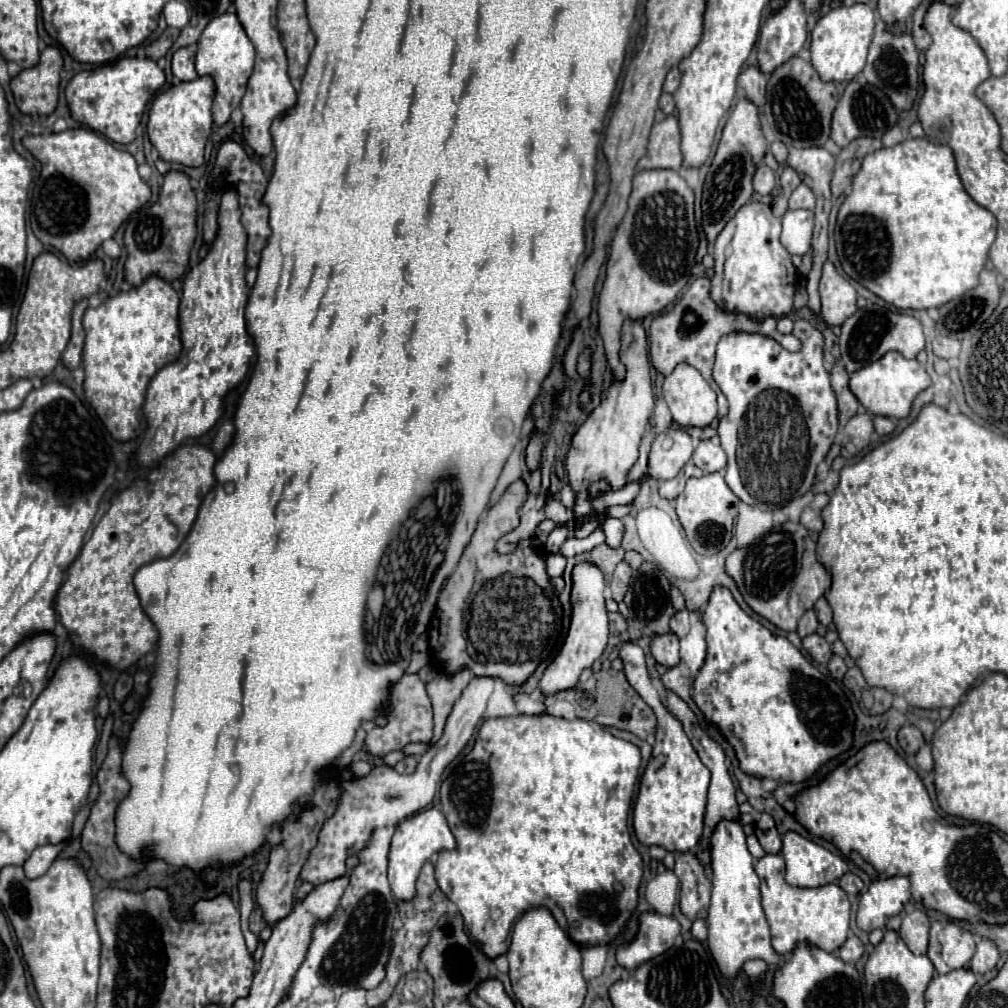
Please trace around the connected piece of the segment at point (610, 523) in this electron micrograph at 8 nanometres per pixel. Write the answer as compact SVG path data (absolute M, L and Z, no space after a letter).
M601 520L601 524L599 524L603 530L605 530L605 534L607 534L607 544L611 546L611 548L617 548L619 544L621 544L621 536L623 536L623 522L621 520Z

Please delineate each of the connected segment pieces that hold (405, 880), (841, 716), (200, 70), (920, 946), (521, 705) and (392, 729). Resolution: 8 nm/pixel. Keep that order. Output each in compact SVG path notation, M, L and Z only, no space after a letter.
M425 808L415 812L413 816L399 822L389 850L389 884L397 900L411 900L415 896L415 880L419 874L419 868L425 860L429 860L431 854L439 850L453 850L455 838L449 830L449 824L445 820L445 814L439 808Z
M715 586L701 620L707 626L707 658L693 680L693 702L705 720L727 738L733 746L743 772L757 778L781 782L801 782L829 758L851 748L853 710L841 686L817 666L813 666L785 636L779 636L753 620L735 602L725 586Z
M223 14L211 20L199 38L199 50L195 56L195 69L199 76L211 76L215 80L215 100L213 100L213 124L223 126L231 112L239 108L239 102L247 90L247 80L253 70L255 48L247 38L243 26L235 14Z
M915 910L903 916L903 924L899 930L907 948L915 954L925 954L929 944L929 918L923 910Z
M515 694L515 708L519 714L543 714L543 702L541 698L535 698L533 694Z
M403 674L403 678L391 688L389 696L391 710L387 712L387 724L379 726L375 720L363 720L361 726L367 732L365 748L373 756L383 756L391 750L401 750L409 742L429 742L433 736L433 712L431 700L425 692L425 684L419 680L417 674Z

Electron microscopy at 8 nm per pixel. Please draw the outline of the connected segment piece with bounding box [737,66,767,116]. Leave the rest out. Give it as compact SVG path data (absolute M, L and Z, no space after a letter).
M745 68L741 74L739 74L739 80L737 84L745 90L745 98L751 100L757 108L759 108L759 116L763 116L761 108L765 104L765 86L767 86L767 76L759 72L759 68Z

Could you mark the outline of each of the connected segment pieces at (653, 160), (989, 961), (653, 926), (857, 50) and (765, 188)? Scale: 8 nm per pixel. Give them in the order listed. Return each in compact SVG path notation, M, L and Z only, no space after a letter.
M667 116L663 122L655 122L647 154L639 160L639 168L681 168L681 132L675 116Z
M979 938L975 956L971 958L969 968L971 968L975 974L985 974L985 972L989 972L991 968L995 968L997 960L999 960L997 944L995 944L993 940L989 940L989 938Z
M643 912L639 916L637 936L617 946L617 962L627 970L635 970L639 964L669 950L679 930L681 926L673 916Z
M867 4L837 6L819 18L811 32L811 64L823 82L849 82L865 66L867 50L873 38L875 10Z
M763 162L757 166L755 176L753 176L753 188L755 192L759 192L761 196L767 196L773 192L775 188L775 174L771 168L767 168Z

